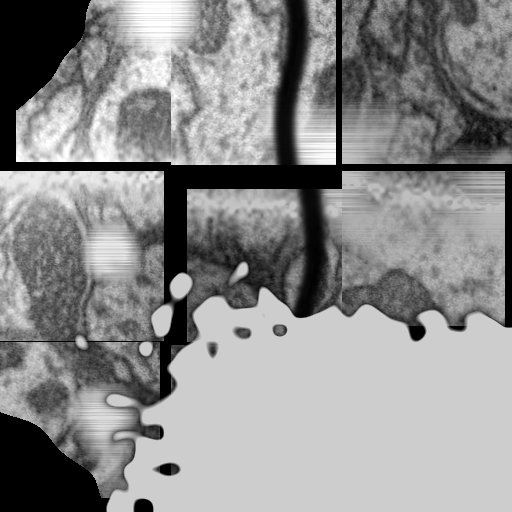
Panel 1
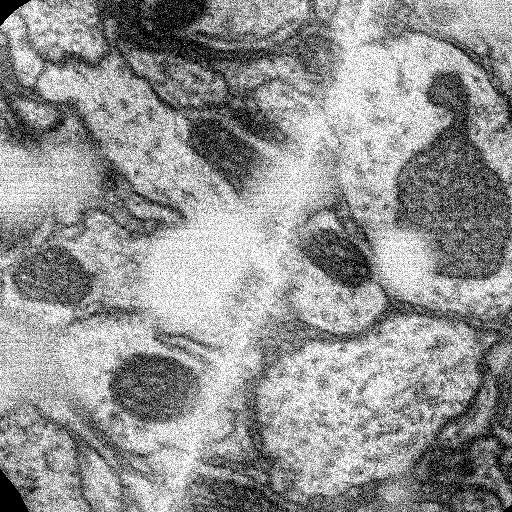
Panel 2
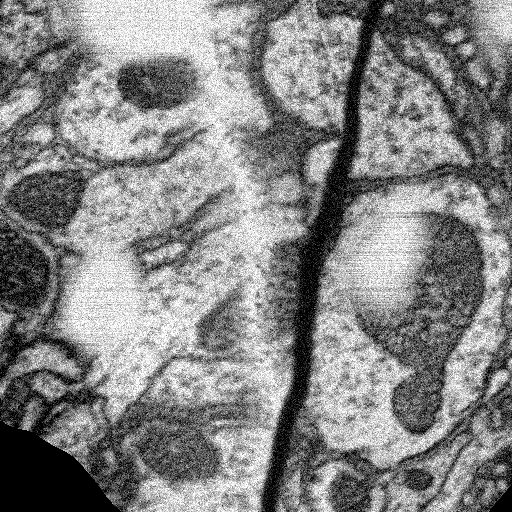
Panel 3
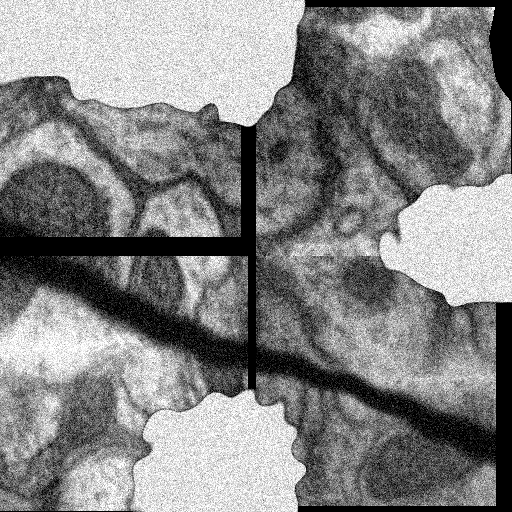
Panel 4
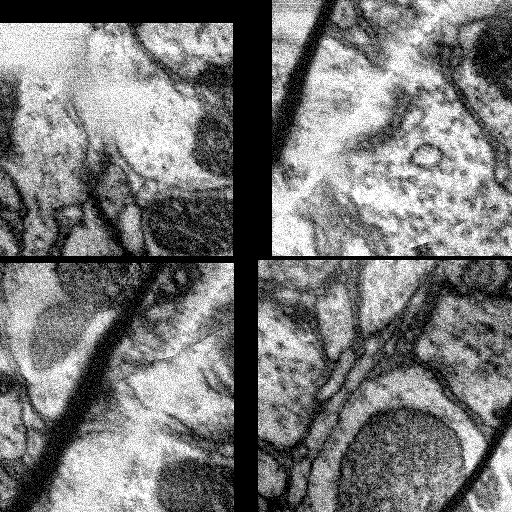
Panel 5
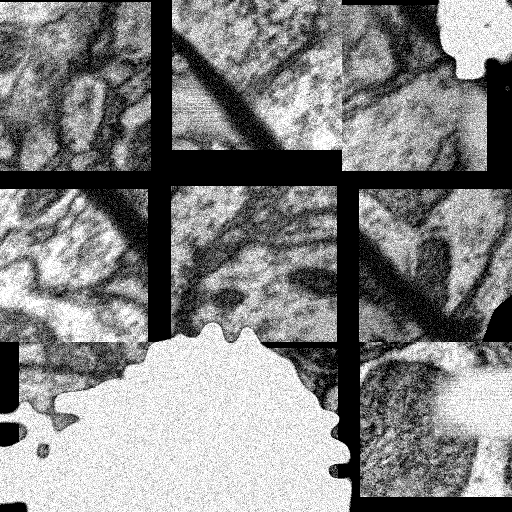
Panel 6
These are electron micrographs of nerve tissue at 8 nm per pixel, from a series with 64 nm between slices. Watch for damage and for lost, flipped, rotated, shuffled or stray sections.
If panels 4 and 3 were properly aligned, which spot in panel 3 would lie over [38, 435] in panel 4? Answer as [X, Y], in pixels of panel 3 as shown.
[326, 501]

